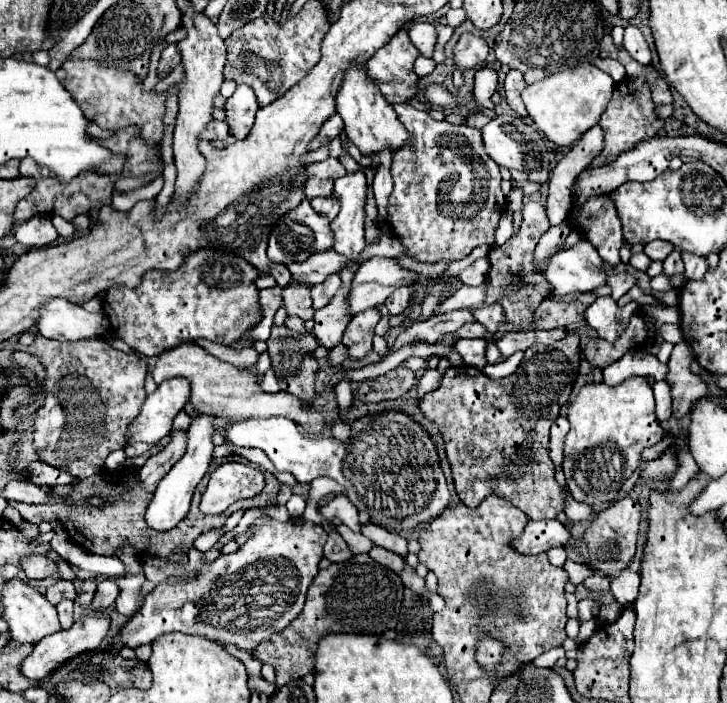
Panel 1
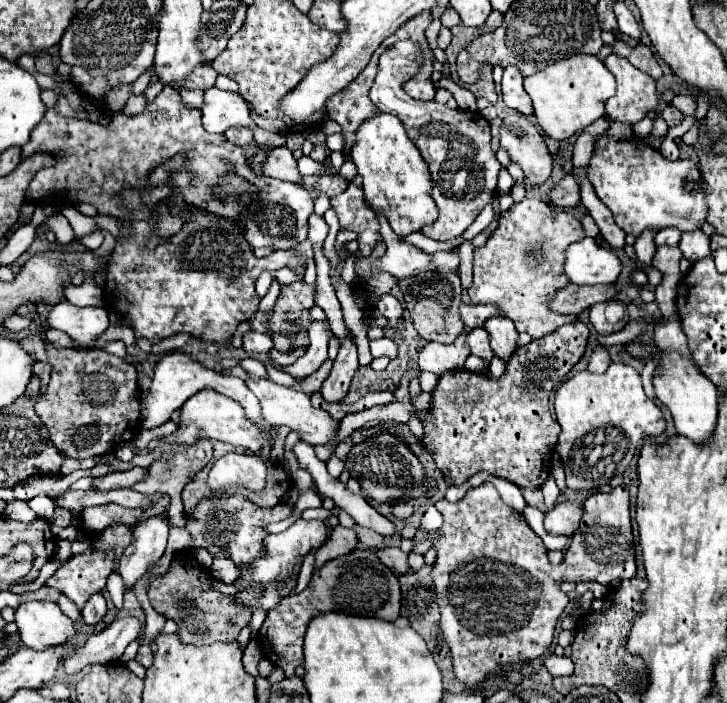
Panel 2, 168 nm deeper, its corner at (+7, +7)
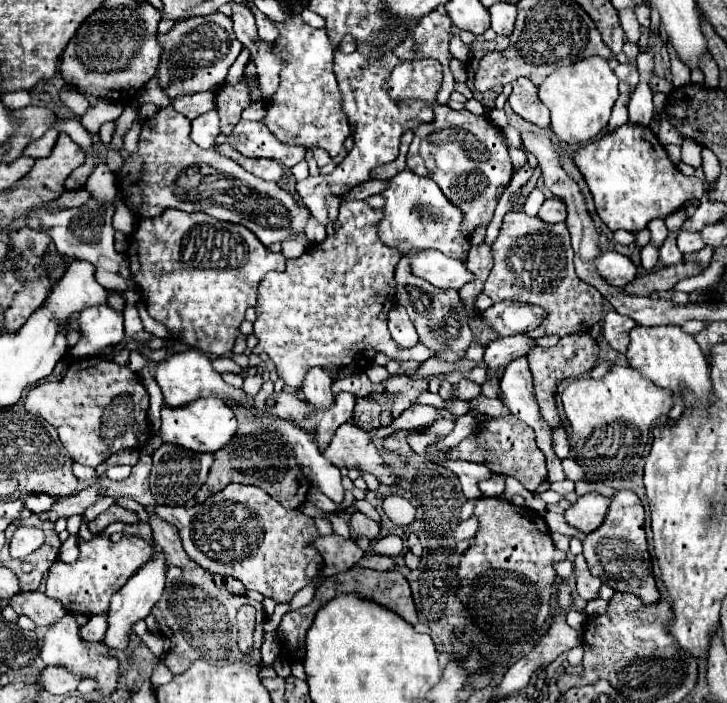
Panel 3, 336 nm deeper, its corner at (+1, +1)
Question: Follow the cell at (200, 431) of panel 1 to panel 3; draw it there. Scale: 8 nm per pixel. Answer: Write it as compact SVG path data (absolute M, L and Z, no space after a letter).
M154 547L154 553L152 553L150 561L146 561L146 565L142 565L142 569L138 569L138 573L134 573L134 577L130 577L126 581L126 585L110 601L108 631L106 631L106 637L104 637L104 643L108 647L124 649L128 645L132 623L138 621L138 619L144 619L150 613L150 609L154 607L154 603L162 597L164 577L166 577L166 553L160 547Z

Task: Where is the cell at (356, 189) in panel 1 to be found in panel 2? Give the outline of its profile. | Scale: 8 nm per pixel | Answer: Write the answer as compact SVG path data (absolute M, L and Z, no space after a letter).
M314 321L310 325L310 347L308 351L296 359L292 365L278 367L278 371L284 371L292 377L308 377L310 373L318 371L320 365L328 359L328 321Z

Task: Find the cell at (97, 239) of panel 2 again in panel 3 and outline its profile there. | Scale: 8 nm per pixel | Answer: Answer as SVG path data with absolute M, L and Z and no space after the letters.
M88 199L82 207L62 209L62 211L48 211L48 209L34 209L28 213L28 227L32 229L46 229L50 233L56 249L60 255L78 261L90 261L96 267L96 281L102 287L124 291L126 303L140 301L140 293L130 281L130 267L128 259L122 253L114 251L114 227L112 227L114 207L104 205L100 201Z

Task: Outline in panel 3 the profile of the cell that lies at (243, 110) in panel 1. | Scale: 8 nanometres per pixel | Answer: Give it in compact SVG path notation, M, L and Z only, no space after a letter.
M212 109L212 111L200 115L200 117L196 117L192 121L192 133L190 133L190 137L194 139L196 145L202 145L204 149L208 149L210 145L214 145L218 135L220 135L218 109Z

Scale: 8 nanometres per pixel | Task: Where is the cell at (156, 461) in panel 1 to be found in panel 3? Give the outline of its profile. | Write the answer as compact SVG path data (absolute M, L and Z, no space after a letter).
M90 485L70 497L64 497L60 501L54 503L52 511L48 513L42 513L40 519L48 519L48 521L56 521L58 517L70 517L70 515L76 515L76 513L84 513L86 507L94 505L102 495L98 493L98 485Z

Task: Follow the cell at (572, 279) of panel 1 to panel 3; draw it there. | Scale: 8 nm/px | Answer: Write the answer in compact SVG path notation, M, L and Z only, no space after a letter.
M616 251L600 253L594 259L594 267L596 267L598 275L614 287L624 287L626 283L630 283L636 277L636 265L628 257L620 255Z

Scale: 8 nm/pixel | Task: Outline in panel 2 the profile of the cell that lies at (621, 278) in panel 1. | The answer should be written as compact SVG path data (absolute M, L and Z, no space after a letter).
M648 229L648 231L642 231L644 235L640 235L634 243L634 249L636 249L636 255L638 255L638 261L644 263L644 265L652 265L652 257L654 257L654 251L656 251L656 245L654 245L654 235L656 231Z

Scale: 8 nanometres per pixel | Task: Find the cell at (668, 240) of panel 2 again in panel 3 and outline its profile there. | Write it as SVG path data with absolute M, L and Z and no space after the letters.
M680 233L678 235L678 249L682 253L692 253L692 251L700 251L702 245L702 237L700 233Z

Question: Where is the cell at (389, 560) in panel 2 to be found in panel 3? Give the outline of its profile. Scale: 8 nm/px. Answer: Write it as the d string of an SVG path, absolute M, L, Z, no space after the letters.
M364 555L360 561L358 561L360 567L368 567L368 569L378 569L378 571L390 571L396 567L396 561L392 557L386 557L386 555Z

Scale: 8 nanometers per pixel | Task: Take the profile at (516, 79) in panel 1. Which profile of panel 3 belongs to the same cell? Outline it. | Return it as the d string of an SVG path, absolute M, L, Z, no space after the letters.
M518 77L512 83L512 93L508 97L508 103L514 109L514 113L520 115L522 119L526 119L526 121L530 121L538 127L548 127L550 125L548 107L538 99L536 85L530 79Z

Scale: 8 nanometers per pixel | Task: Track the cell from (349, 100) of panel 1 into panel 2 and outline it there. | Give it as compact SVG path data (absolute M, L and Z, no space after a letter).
M388 113L364 121L356 133L356 145L352 147L352 161L364 179L362 191L368 207L384 215L396 235L410 235L422 231L438 219L438 209L432 199L432 175L428 165L420 157L416 145L408 139L400 119Z

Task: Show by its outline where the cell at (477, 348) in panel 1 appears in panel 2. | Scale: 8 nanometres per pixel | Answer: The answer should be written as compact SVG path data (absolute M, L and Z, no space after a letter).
M474 329L468 335L468 345L472 349L474 355L486 359L488 363L492 361L492 349L490 349L490 335L486 333L486 329Z

